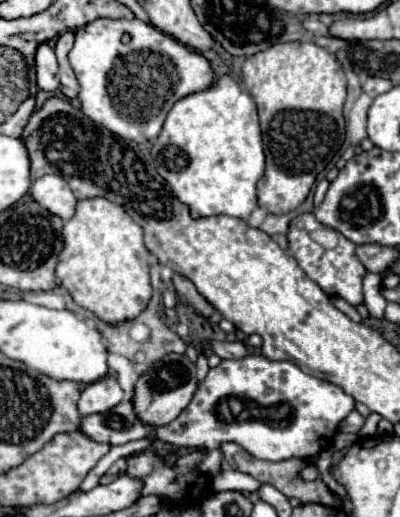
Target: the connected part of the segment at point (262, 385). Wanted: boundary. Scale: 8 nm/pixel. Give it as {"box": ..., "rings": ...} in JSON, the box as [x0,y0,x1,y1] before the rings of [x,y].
{"box":[80,354,354,462],"rings":[[[250,354],[238,360],[222,360],[216,368],[210,368],[192,402],[166,426],[144,424],[128,400],[106,414],[82,418],[80,430],[88,438],[110,446],[140,438],[158,438],[178,448],[204,446],[214,450],[224,442],[236,442],[256,458],[280,462],[318,454],[324,442],[334,438],[338,424],[354,410],[354,404],[354,398],[342,388],[304,374],[294,362],[274,362],[262,354]]]}

